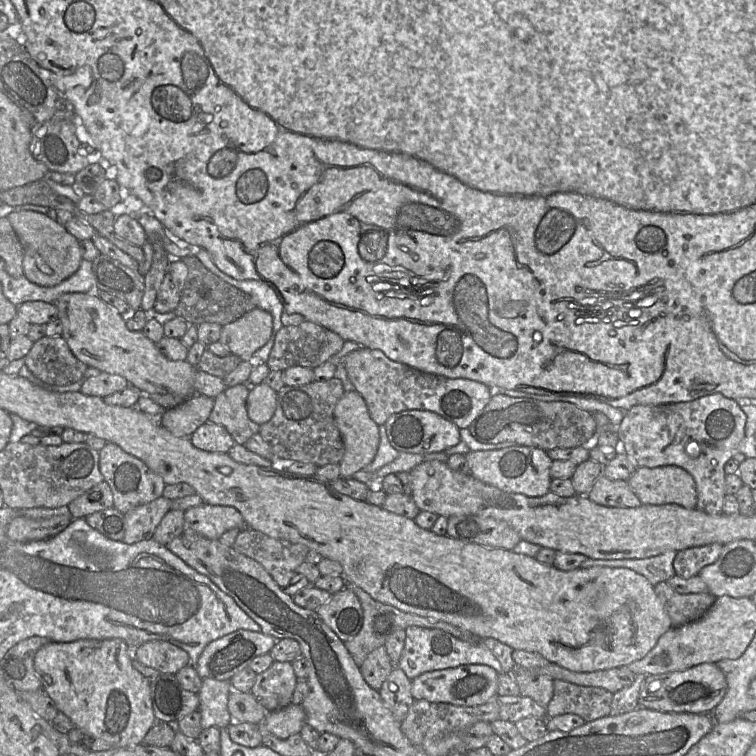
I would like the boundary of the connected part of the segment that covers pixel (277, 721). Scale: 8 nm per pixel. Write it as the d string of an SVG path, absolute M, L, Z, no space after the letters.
M290 704L286 708L267 713L263 723L271 734L286 739L293 734L300 734L306 724L306 713L301 704Z

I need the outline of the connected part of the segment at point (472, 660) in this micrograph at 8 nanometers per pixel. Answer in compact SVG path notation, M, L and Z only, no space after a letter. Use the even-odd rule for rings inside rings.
M418 626L406 628L405 633L405 644L398 662L398 667L402 669L410 680L415 679L425 672L455 668L468 664L484 664L492 667L499 674L504 673L500 661L484 642L471 644L456 638L443 630Z

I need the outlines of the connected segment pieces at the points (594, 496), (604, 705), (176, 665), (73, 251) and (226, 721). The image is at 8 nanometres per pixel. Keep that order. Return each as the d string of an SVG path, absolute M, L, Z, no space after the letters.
M603 475L595 481L586 496L606 507L634 508L642 505L627 481L613 481Z
M553 680L554 694L547 706L548 718L567 713L577 714L591 722L610 715L613 694L600 687L577 685Z
M161 640L147 641L138 646L134 650L134 659L161 674L176 674L190 666L190 657L186 651Z
M32 210L12 212L7 218L23 246L23 274L30 282L52 287L78 270L83 259L80 242L57 220Z
M202 679L202 686L198 692L201 727L227 728L232 722L228 710L228 697L233 690L230 680Z

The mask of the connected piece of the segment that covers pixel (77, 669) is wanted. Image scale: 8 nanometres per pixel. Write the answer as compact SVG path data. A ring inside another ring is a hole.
M121 639L50 641L35 653L34 668L41 682L41 689L53 700L57 710L65 714L75 728L106 741L111 748L126 748L143 743L144 737L156 723L150 682L133 667L130 649Z

